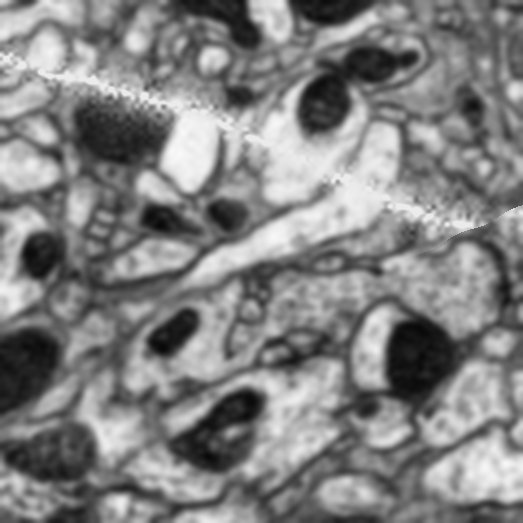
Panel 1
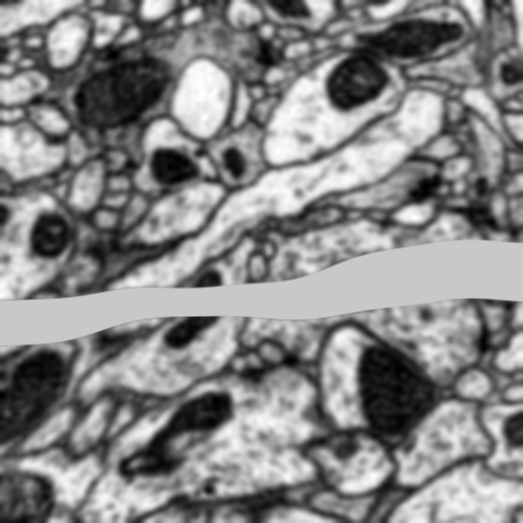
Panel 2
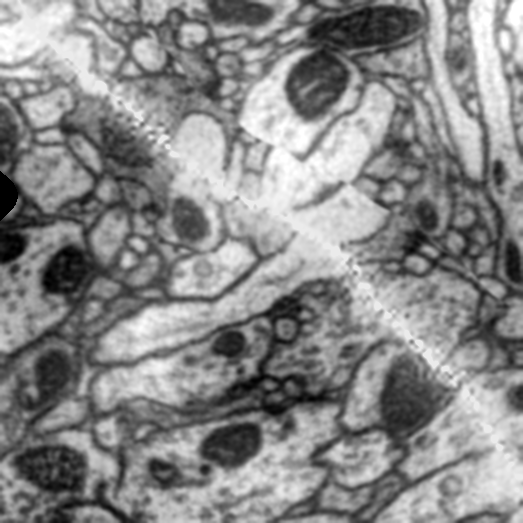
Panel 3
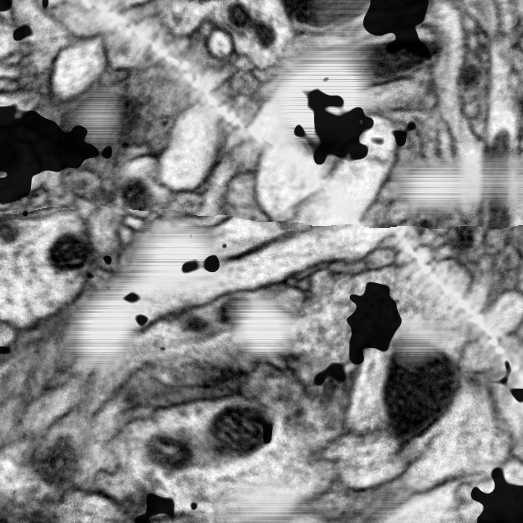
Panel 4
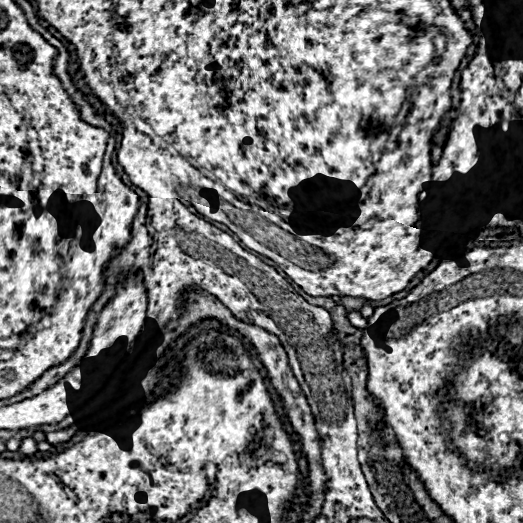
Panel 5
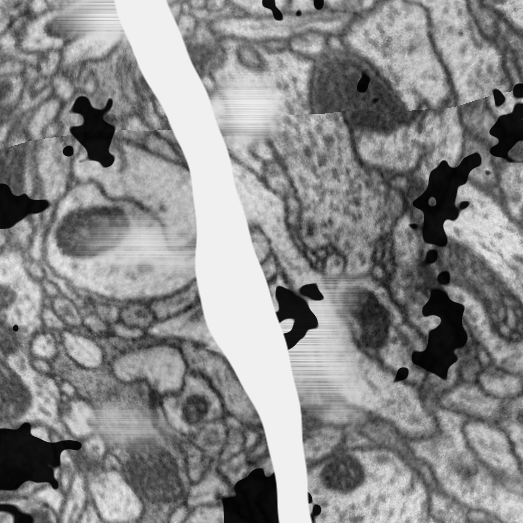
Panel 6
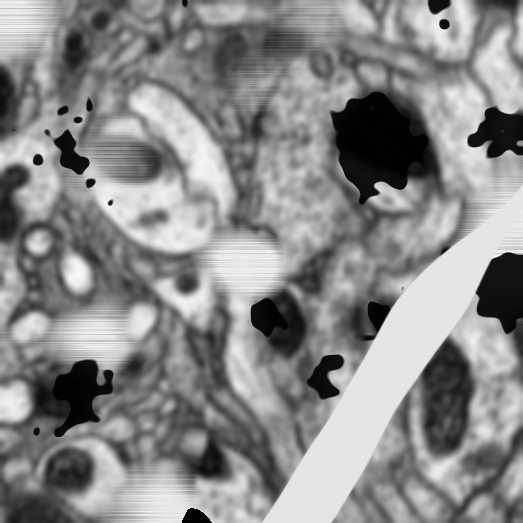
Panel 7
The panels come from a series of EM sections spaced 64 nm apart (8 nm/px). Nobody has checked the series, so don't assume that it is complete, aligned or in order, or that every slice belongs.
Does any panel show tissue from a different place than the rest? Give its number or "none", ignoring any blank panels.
5

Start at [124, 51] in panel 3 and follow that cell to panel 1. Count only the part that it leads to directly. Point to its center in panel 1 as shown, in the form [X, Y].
[82, 59]

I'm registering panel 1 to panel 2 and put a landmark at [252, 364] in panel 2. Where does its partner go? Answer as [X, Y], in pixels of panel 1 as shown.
[282, 356]

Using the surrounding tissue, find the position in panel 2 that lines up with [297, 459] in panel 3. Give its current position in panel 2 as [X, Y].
[271, 440]

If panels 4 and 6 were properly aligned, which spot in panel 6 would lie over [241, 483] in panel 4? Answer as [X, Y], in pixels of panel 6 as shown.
[496, 246]

